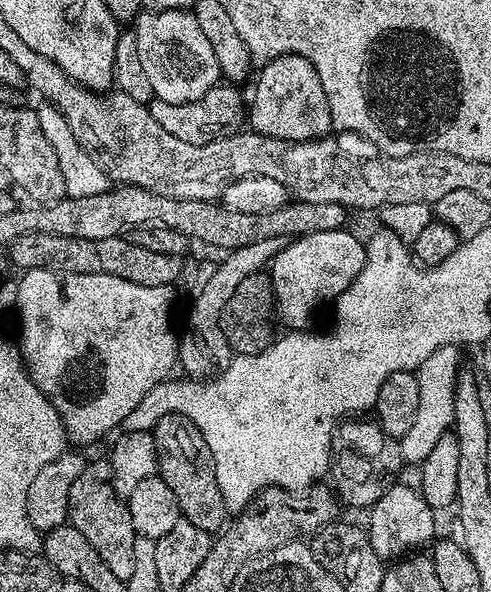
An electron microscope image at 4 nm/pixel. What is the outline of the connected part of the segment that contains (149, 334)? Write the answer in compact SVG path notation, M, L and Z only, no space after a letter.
M32 269L22 271L21 278L17 280L18 302L18 327L22 330L22 343L20 350L22 361L26 364L26 371L30 374L30 380L37 385L48 397L50 404L56 409L56 413L62 419L66 430L66 438L71 444L74 443L98 443L106 434L117 432L120 421L140 405L141 399L148 394L157 383L163 382L171 374L169 373L178 363L178 340L174 335L174 327L170 324L170 287L149 287L148 285L136 285L132 281L124 281L120 277L111 275L63 275L57 271L48 269Z

